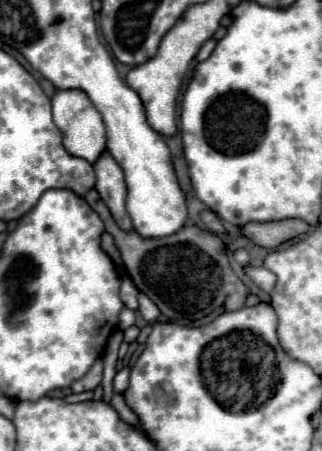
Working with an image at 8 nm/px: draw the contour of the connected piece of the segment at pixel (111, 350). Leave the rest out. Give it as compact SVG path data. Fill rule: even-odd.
M116 330L112 334L112 338L108 340L108 346L104 350L104 380L102 380L102 386L104 386L104 394L102 394L102 400L108 402L112 398L112 376L116 374L116 360L118 360L118 346L122 342L122 330Z

